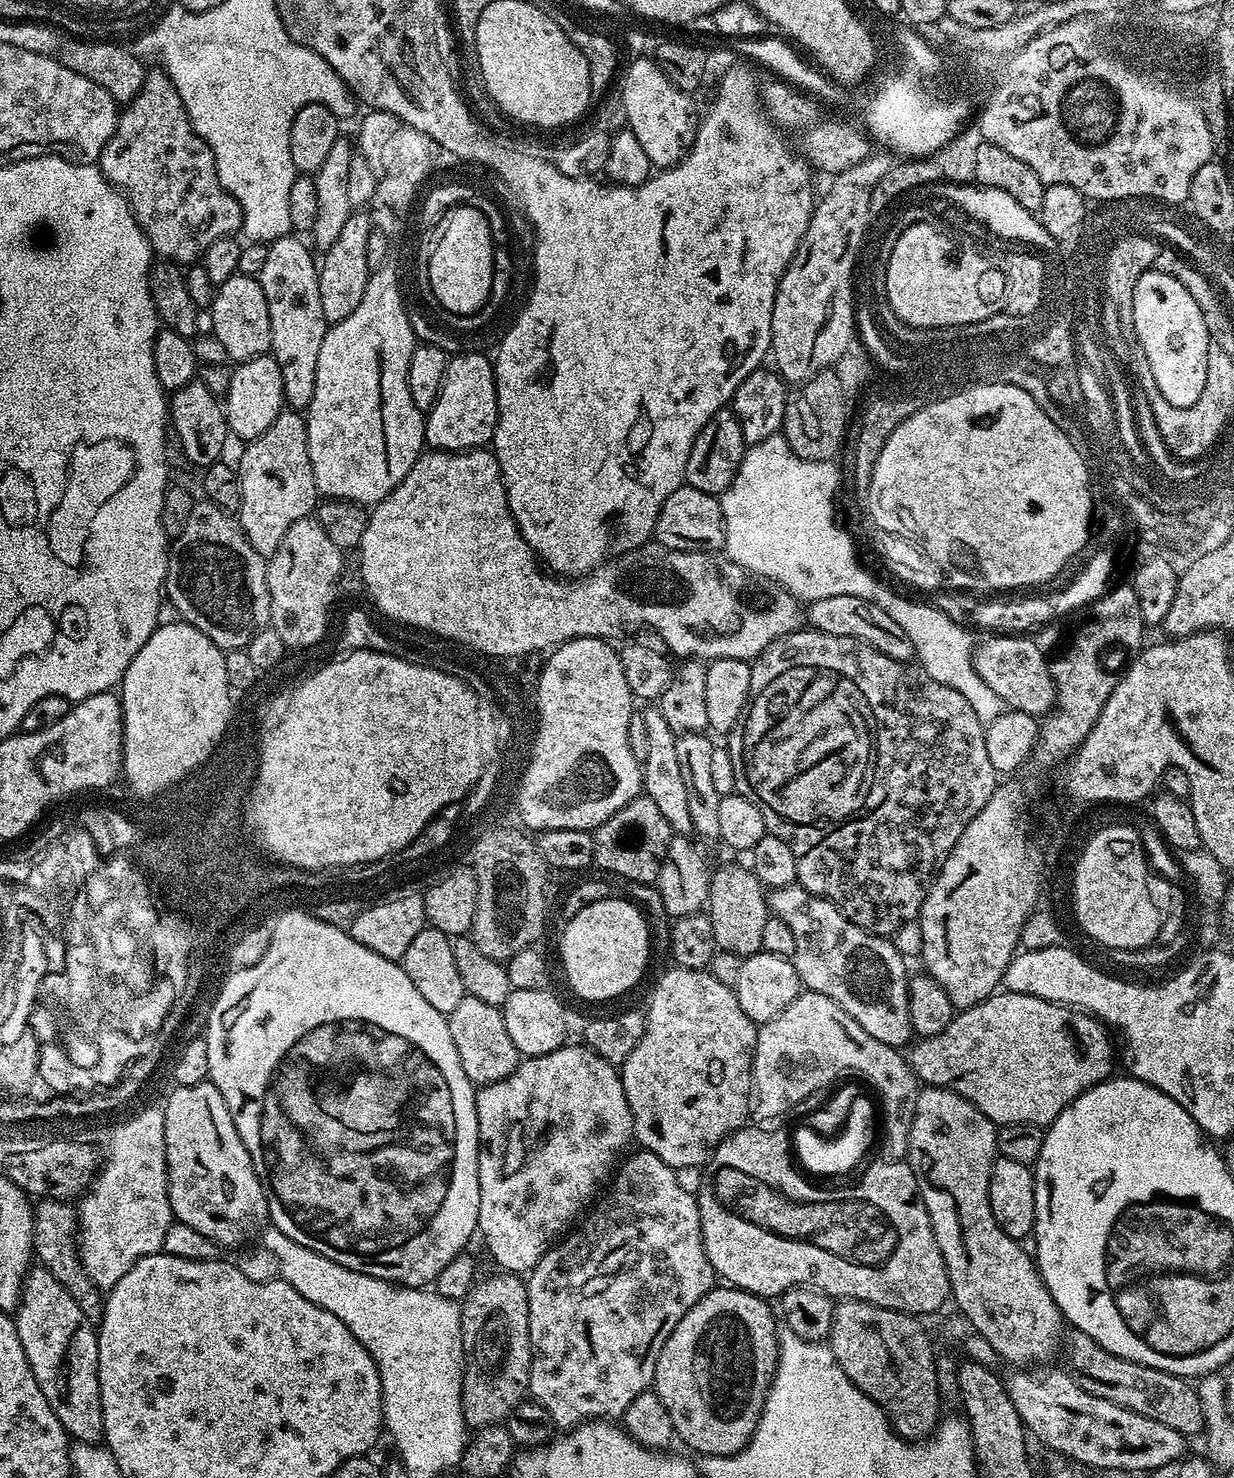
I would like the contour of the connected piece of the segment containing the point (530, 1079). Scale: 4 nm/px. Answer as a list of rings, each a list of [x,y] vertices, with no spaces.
[[[565,1043],[564,1047],[545,1056],[521,1059],[510,1075],[493,1084],[483,1085],[476,1093],[480,1143],[480,1201],[476,1227],[479,1235],[484,1235],[489,1254],[508,1274],[531,1272],[544,1253],[569,1231],[573,1221],[589,1207],[588,1199],[601,1191],[600,1183],[609,1179],[610,1173],[625,1155],[624,1147],[634,1140],[632,1115],[619,1071],[594,1054],[591,1048],[572,1043]]]

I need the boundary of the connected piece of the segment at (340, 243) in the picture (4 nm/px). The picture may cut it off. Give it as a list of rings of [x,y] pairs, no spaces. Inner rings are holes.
[[[354,210],[350,218],[346,218],[334,246],[330,246],[330,250],[323,253],[319,261],[318,295],[322,298],[324,320],[330,326],[342,322],[342,318],[350,318],[350,314],[358,310],[358,302],[362,302],[362,294],[366,294],[366,282],[370,275],[366,262],[366,244],[372,230],[373,224],[369,213],[364,210]]]

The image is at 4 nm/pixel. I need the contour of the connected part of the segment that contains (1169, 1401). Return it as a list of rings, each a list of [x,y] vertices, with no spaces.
[[[1075,1330],[1067,1333],[1062,1356],[1068,1359],[1067,1371],[1082,1390],[1106,1398],[1106,1402],[1114,1402],[1134,1414],[1142,1414],[1142,1418],[1154,1418],[1154,1422],[1162,1422],[1162,1426],[1170,1426],[1170,1430],[1178,1430],[1186,1438],[1200,1436],[1205,1431],[1199,1396],[1185,1377],[1110,1354],[1101,1344],[1094,1342],[1090,1334]]]

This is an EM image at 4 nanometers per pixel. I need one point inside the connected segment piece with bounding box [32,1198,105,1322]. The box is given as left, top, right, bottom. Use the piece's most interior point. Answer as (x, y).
(54, 1222)

